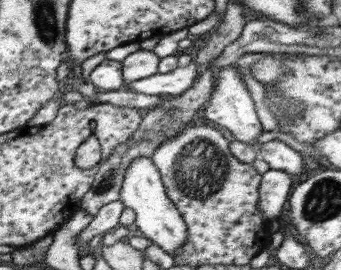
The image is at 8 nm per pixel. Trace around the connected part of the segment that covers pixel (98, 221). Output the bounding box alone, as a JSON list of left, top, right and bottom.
[79,199,126,252]

